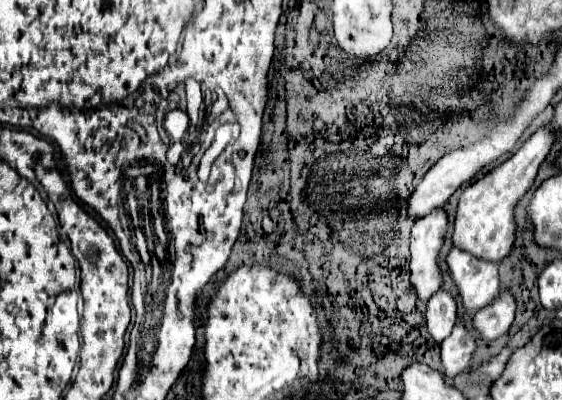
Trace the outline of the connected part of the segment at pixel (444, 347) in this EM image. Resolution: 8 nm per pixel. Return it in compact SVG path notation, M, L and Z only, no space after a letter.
M457 322L453 332L441 342L441 360L443 360L443 376L453 378L471 366L471 358L477 350L477 340L473 334L465 332L463 322Z

